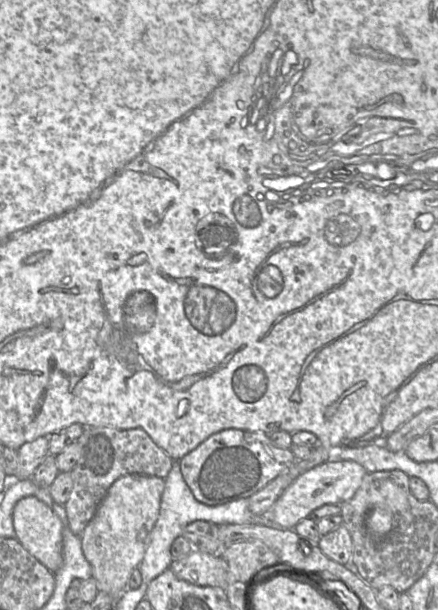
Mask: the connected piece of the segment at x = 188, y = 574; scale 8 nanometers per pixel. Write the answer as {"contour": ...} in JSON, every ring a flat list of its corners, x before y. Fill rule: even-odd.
{"contour":[[197,549,173,560,170,569,178,579,197,586,219,587,226,591,233,584,228,564,220,555]]}

